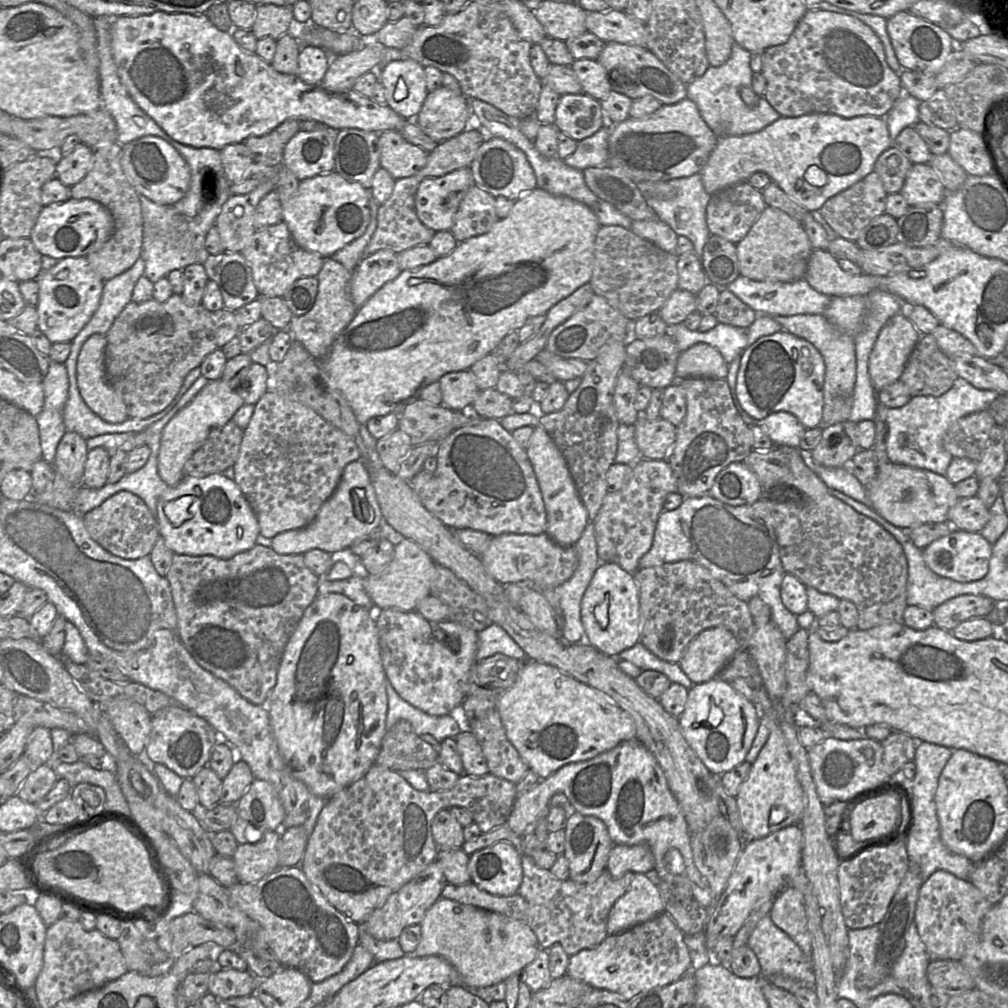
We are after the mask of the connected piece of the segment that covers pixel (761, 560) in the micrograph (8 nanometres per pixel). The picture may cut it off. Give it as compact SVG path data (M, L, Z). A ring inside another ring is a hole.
M706 494L699 497L684 498L682 504L675 510L672 511L663 510L659 515L655 527L651 548L648 550L648 552L646 552L641 557L641 559L639 560L638 567L639 569L644 569L644 568L660 566L666 563L678 562L682 560L689 560L706 568L714 578L722 582L737 598L739 598L744 602L748 603L749 600L754 596L760 597L770 607L771 620L777 625L777 627L780 629L786 640L790 639L800 629L809 630L815 627L816 625L817 619L809 610L797 616L791 613L782 603L780 589L781 589L781 582L786 572L782 566L782 562L780 559L779 546L777 543L773 525L771 524L771 517L767 505L762 499L759 499L754 504L748 506L731 506L715 499L710 494Z

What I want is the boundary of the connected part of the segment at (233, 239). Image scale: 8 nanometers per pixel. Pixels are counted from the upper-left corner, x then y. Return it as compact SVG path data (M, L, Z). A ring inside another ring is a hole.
M266 181L248 194L231 196L223 205L214 227L217 228L224 252L241 253L256 232L254 215L260 200L270 191L276 189L276 182Z

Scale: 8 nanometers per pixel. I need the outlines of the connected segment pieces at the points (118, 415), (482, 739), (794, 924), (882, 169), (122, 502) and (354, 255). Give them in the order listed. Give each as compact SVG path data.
M93 334L82 346L77 360L77 385L87 406L102 420L117 424L129 418L123 400L107 380L106 335Z
M496 708L469 723L486 759L489 773L517 784L529 770L517 749L509 741Z
M792 886L785 887L774 898L768 915L811 959L811 939L802 893Z
M890 146L878 156L874 171L880 176L887 194L892 194L900 192L911 166L911 161L899 149Z
M119 491L82 516L90 537L111 554L138 559L151 553L159 538L159 527L149 507L137 495Z
M367 189L367 197L370 209L370 220L364 233L331 256L332 259L342 264L350 272L356 268L360 260L364 257L365 248L377 226L377 212L380 205L376 202L369 189Z

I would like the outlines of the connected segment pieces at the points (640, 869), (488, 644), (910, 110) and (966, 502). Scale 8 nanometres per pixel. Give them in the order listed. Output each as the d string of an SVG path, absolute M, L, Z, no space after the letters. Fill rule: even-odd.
M646 844L615 845L610 851L606 870L613 878L620 878L627 872L651 875L655 879L654 856Z
M492 623L484 630L477 632L477 635L476 662L495 654L504 654L519 661L526 661L525 652L499 625Z
M904 94L899 97L885 116L889 136L893 141L906 127L914 126L919 120L919 106L921 101Z
M975 496L959 499L949 510L947 522L956 530L980 532L989 519L989 509Z

